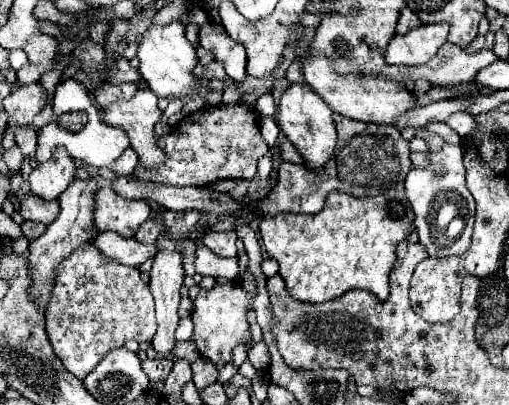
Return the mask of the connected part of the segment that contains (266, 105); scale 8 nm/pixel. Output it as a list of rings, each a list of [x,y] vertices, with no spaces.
[[[264,93],[264,95],[260,95],[260,99],[258,99],[256,107],[258,107],[260,115],[274,115],[274,111],[276,111],[274,97],[272,97],[270,93]]]

